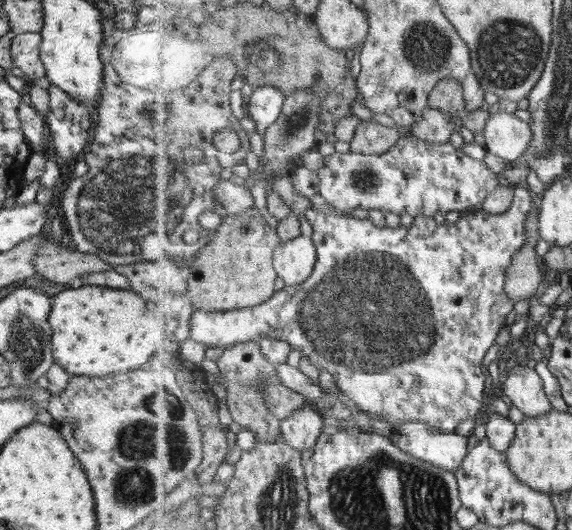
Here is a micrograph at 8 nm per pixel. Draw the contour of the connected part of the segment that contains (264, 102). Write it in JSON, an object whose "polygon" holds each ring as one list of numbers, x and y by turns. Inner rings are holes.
{"polygon":[[262,86,254,88,253,94,249,98,247,110,260,134,262,132,266,134,268,128,278,121,287,99,287,94,279,87]]}

